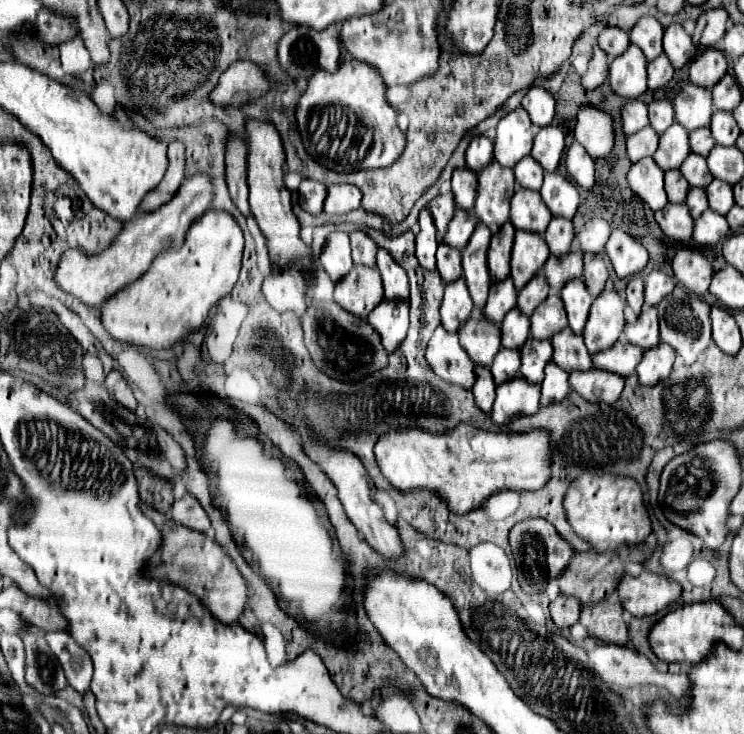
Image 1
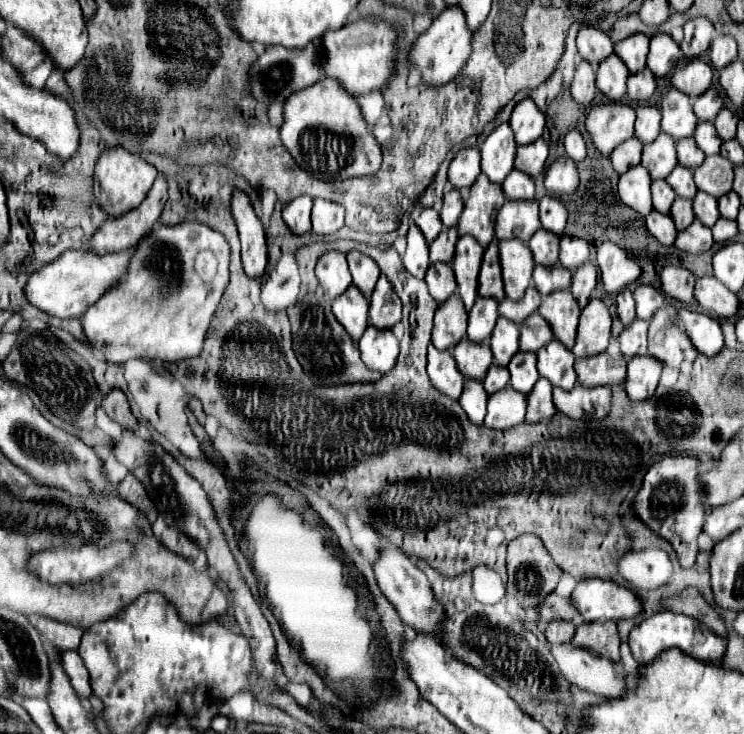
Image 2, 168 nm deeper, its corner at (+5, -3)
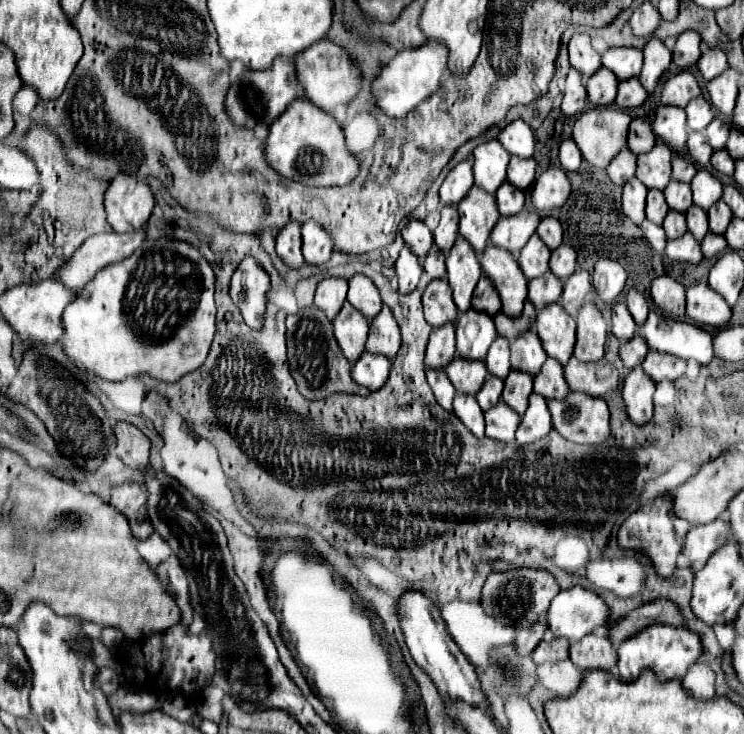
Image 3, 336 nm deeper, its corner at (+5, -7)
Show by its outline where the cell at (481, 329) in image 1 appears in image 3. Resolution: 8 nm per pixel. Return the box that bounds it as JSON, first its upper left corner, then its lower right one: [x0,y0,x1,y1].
[445,357,489,395]

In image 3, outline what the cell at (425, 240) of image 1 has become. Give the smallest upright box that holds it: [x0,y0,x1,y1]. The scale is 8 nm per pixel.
[395,247,423,293]

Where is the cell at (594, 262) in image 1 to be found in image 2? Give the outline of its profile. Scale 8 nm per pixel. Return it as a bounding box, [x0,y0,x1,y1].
[571,261,597,307]

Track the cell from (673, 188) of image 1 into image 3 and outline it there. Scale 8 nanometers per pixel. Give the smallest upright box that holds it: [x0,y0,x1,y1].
[645,189,669,225]

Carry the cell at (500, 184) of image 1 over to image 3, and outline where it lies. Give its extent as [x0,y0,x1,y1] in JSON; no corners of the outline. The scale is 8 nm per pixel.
[457,187,499,255]

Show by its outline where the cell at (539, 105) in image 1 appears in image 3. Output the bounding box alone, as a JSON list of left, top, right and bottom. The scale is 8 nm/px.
[497,119,535,159]

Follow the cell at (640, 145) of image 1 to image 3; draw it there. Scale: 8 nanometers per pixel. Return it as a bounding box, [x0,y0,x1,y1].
[607,149,637,185]

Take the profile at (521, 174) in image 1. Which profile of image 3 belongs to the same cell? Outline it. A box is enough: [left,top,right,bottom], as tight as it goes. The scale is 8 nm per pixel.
[497,181,525,217]

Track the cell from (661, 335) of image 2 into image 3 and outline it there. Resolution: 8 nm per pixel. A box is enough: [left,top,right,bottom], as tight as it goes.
[641,351,687,383]

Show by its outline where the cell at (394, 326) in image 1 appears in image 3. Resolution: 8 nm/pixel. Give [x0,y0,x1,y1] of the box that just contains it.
[351,353,391,391]

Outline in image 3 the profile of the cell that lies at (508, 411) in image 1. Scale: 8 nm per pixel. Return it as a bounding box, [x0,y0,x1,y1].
[485,401,521,443]

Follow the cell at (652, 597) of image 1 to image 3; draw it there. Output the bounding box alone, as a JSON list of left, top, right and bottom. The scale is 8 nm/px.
[547,587,609,641]

